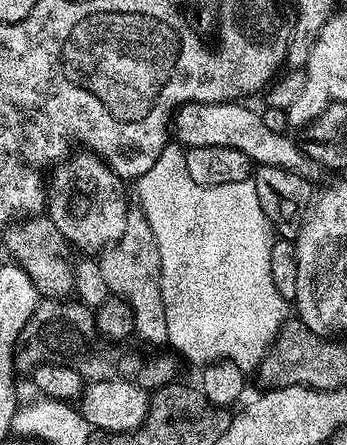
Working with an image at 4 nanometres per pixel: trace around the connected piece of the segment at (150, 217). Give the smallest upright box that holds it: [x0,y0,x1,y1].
[134,145,290,373]

